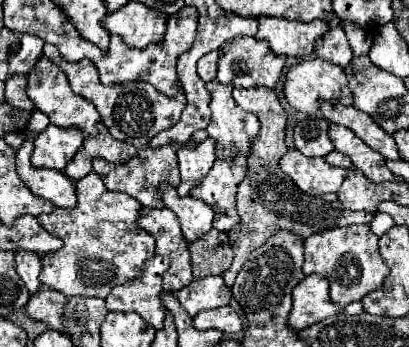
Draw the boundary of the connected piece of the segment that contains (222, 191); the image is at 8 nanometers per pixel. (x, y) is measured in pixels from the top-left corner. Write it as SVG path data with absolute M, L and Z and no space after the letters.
M211 81L207 83L207 91L211 93L211 121L207 125L207 133L209 137L217 139L215 145L215 165L209 171L209 175L191 191L191 197L197 197L201 201L205 201L209 207L213 207L215 211L215 219L213 219L213 227L219 231L229 231L233 225L239 223L239 213L235 207L235 193L237 193L237 185L243 181L245 171L247 171L247 155L249 155L249 145L253 135L257 135L259 131L259 119L249 113L243 111L237 103L233 103L231 91L233 87L221 85L219 81Z

